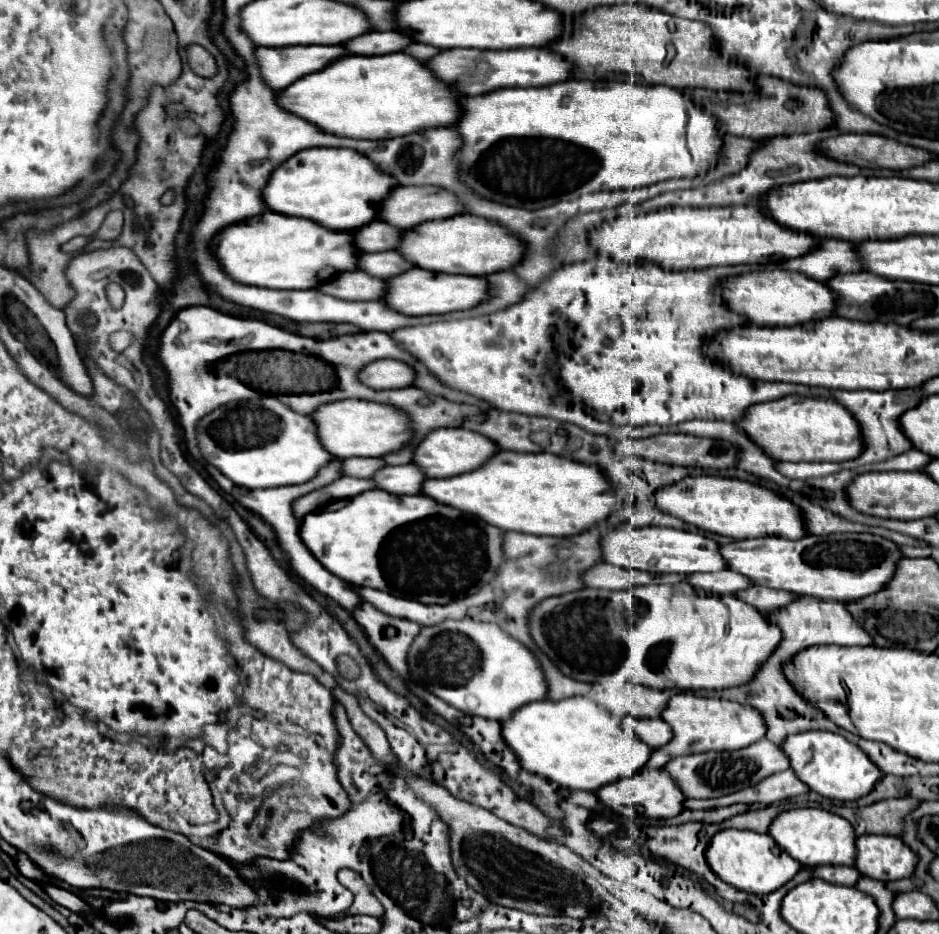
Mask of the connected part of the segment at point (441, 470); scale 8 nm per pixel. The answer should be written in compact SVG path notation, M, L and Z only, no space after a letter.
M437 428L437 430L431 430L415 446L413 464L417 464L427 478L449 478L449 476L479 468L495 452L497 452L497 446L491 440L485 440L485 436L477 436L477 432L469 432L465 428Z

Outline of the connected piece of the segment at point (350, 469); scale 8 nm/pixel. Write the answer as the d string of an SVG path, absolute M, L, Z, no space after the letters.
M347 458L341 462L341 470L345 476L353 478L369 478L377 468L383 468L385 462L381 458Z

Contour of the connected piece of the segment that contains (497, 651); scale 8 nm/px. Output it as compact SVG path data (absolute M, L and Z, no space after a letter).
M443 620L435 626L425 626L415 636L409 652L407 652L407 664L409 664L409 680L417 682L449 706L469 714L479 716L487 720L499 720L511 716L519 706L533 702L533 700L545 700L547 682L545 676L535 660L535 656L517 640L513 640L509 634L501 632L495 624L475 622L475 620Z

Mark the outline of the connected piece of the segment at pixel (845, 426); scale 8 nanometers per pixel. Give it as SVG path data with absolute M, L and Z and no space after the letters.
M785 396L779 400L753 404L737 420L737 426L773 460L845 462L861 454L861 434L857 422L841 404L833 400Z

